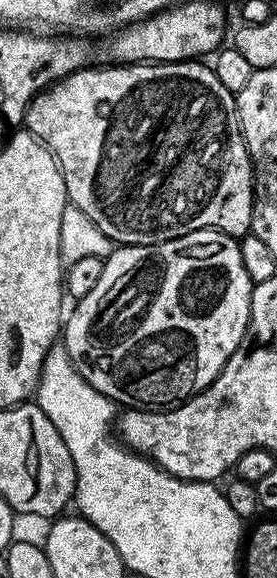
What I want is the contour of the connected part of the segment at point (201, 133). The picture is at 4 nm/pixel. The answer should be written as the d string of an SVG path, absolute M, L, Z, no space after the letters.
M188 60L186 62L141 62L138 64L107 64L102 68L78 70L76 74L69 74L62 82L55 82L52 86L42 90L40 94L36 94L32 98L31 103L27 105L25 115L26 129L30 130L54 154L56 162L59 163L59 170L65 180L65 188L67 189L67 197L70 205L81 208L81 212L85 212L85 216L89 216L89 220L93 220L93 224L97 224L97 228L101 228L101 232L105 232L105 236L109 236L112 243L122 244L124 246L155 246L159 242L168 242L169 240L180 238L189 232L197 232L198 230L219 230L221 233L229 234L232 238L239 240L242 239L244 234L250 231L253 175L251 172L251 158L247 155L247 145L243 139L243 130L239 126L239 111L235 108L236 95L231 94L229 88L225 88L225 84L221 84L221 80L217 80L214 69L210 65L202 66L203 64L199 60Z

